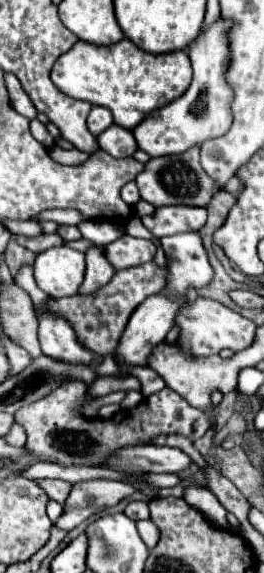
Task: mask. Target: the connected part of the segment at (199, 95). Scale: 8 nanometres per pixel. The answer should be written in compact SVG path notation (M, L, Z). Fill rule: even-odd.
M219 17L211 25L203 25L197 39L193 39L193 43L187 47L187 53L193 63L193 81L189 89L173 103L157 111L151 111L145 117L145 121L133 129L139 149L149 153L151 157L179 155L179 153L185 153L189 147L201 145L207 139L221 137L225 135L225 131L229 131L233 121L233 115L231 115L233 89L225 81L225 71L231 63L231 55L229 55L231 27L233 27L233 21L223 17Z

